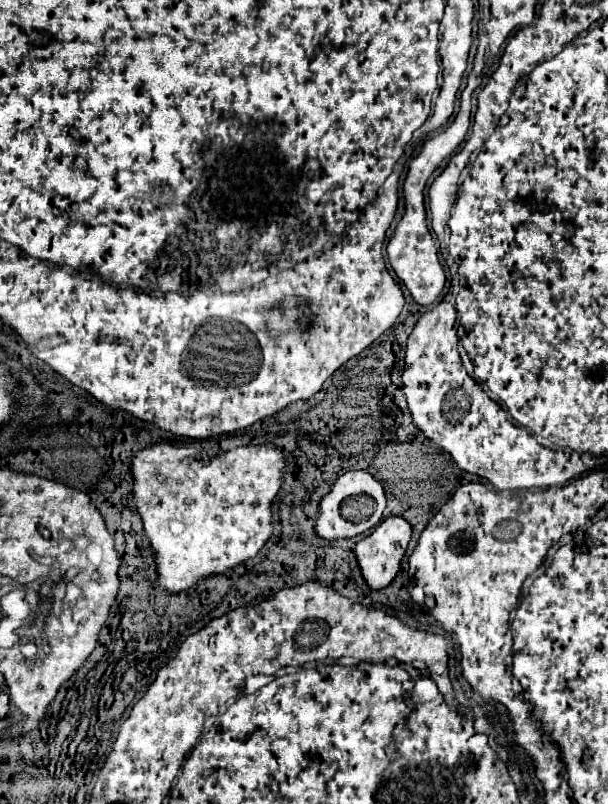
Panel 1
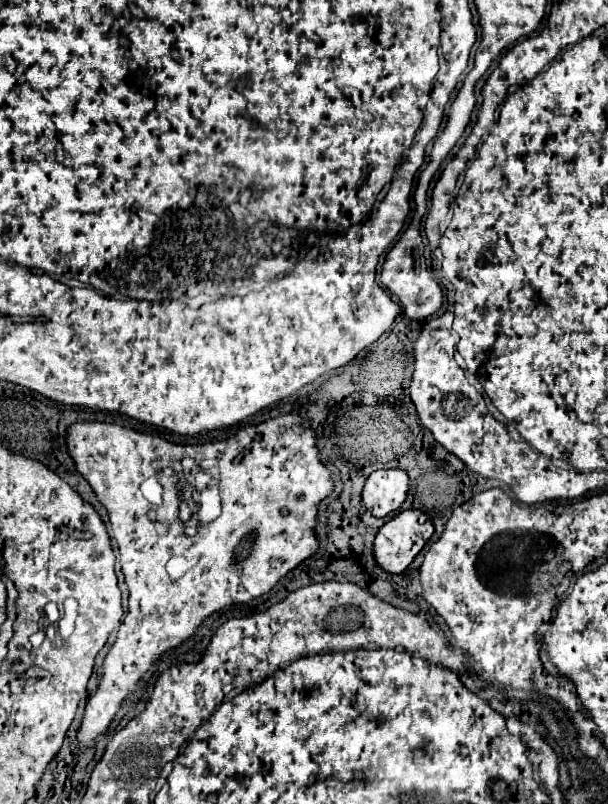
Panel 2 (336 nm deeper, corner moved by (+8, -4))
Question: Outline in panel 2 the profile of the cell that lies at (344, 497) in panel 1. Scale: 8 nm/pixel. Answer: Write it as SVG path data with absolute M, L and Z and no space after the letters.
M402 469L374 471L364 485L362 503L374 517L386 517L396 511L408 497L410 483Z

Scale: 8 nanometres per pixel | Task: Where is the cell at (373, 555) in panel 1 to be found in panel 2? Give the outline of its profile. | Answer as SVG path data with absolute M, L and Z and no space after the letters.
M418 509L402 511L390 519L374 539L374 555L378 565L388 573L402 573L432 535L434 523L426 513Z

